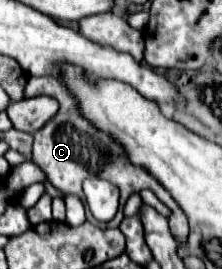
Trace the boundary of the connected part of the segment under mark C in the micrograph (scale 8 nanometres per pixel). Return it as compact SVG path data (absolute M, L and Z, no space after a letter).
M31 76L29 78L29 96L37 96L37 94L47 94L53 96L59 102L59 112L49 120L49 124L45 124L41 130L35 132L35 142L33 142L33 162L47 174L49 182L59 188L63 194L77 194L79 198L83 198L83 190L81 184L85 178L89 178L91 174L109 180L111 184L115 184L119 188L119 212L115 214L115 218L111 222L97 222L93 218L93 214L87 210L87 220L95 226L111 226L117 228L123 220L123 206L127 202L127 198L143 188L151 188L161 202L165 202L171 208L171 216L169 216L169 226L171 226L171 234L177 240L187 240L187 218L181 212L181 208L171 200L169 192L165 188L161 188L161 184L147 172L141 170L139 166L133 166L125 154L121 152L121 146L117 146L117 142L113 142L111 138L107 138L107 134L101 134L99 130L95 130L89 122L85 122L79 116L79 110L75 106L73 96L69 96L69 92L65 90L63 84L57 84L55 78L51 76Z

